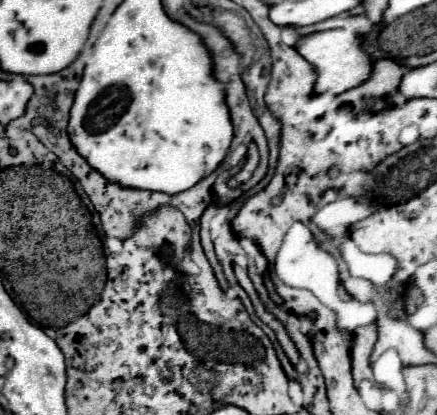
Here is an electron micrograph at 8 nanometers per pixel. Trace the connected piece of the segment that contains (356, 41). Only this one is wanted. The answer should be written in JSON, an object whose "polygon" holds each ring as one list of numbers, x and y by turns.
{"polygon":[[339,28,339,30,315,32,315,34,309,34,303,40,299,40,295,44,295,48,309,64,313,64,313,68,317,72,317,82,315,82,317,94,323,94,323,92,341,94,345,90,351,90,355,86,359,86,361,82,365,82,365,78,369,78,369,74,373,70,373,60,363,50,363,38,349,30]]}

